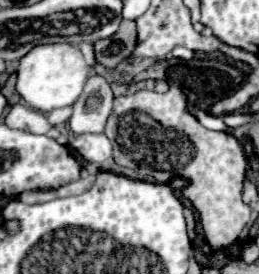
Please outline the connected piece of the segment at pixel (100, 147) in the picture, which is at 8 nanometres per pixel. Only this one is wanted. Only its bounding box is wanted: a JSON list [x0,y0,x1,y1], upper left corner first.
[72,133,112,163]

